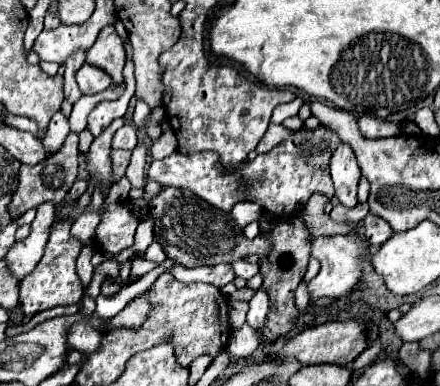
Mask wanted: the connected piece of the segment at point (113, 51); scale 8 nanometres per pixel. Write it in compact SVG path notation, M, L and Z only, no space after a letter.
M107 25L101 29L95 45L87 51L85 61L107 71L115 85L119 85L123 81L125 49L123 49L123 39L117 35L113 25Z

